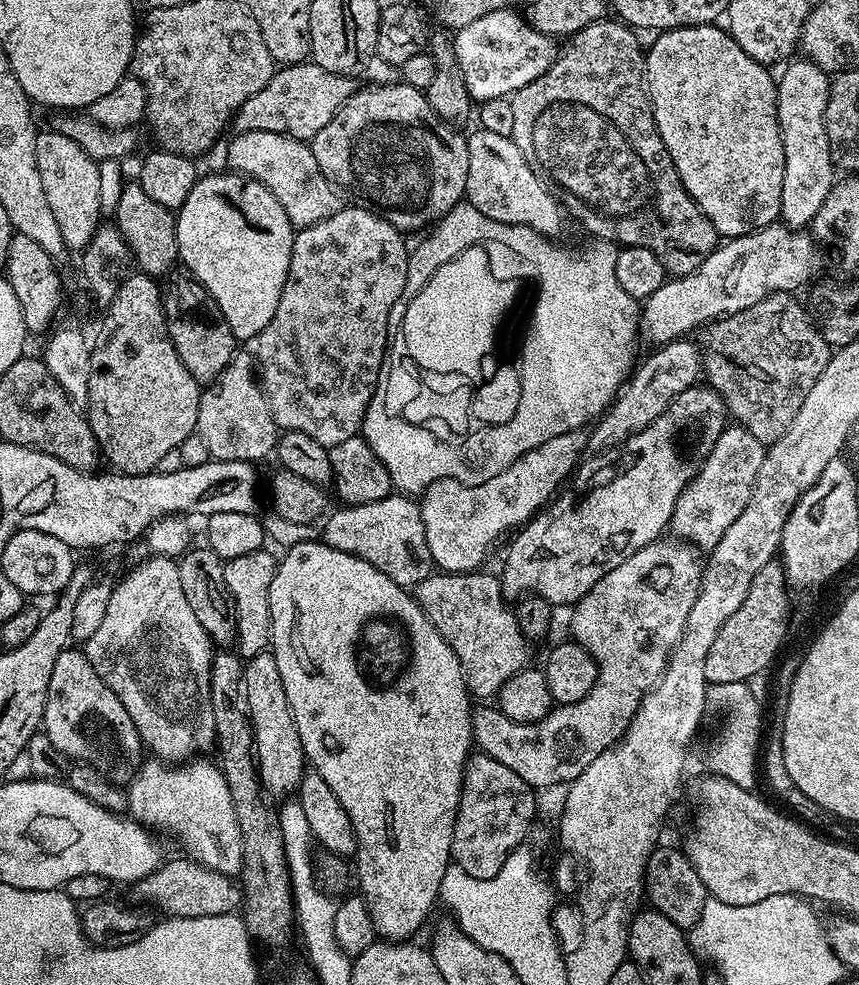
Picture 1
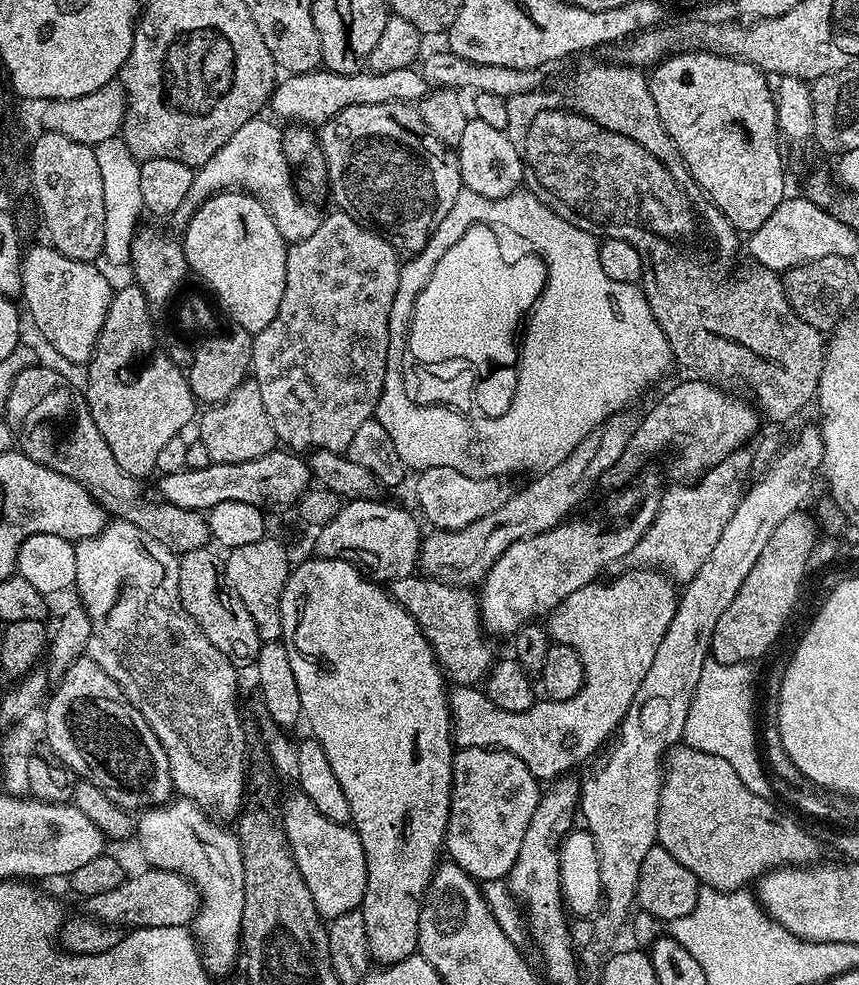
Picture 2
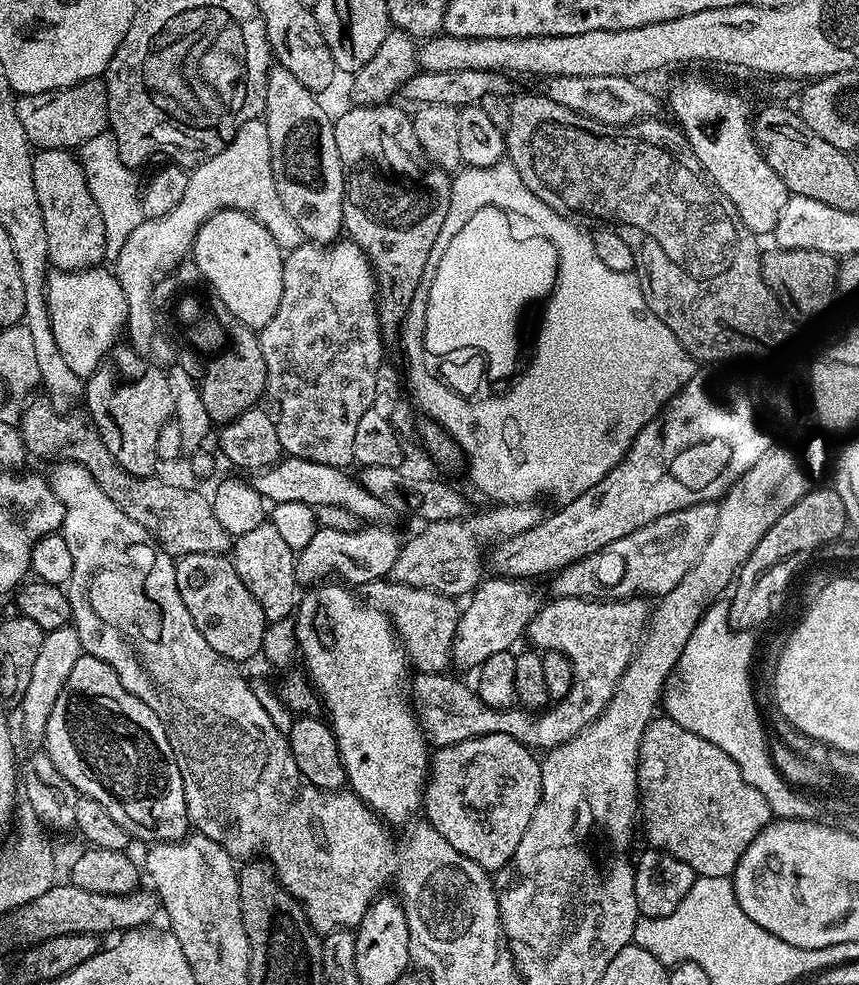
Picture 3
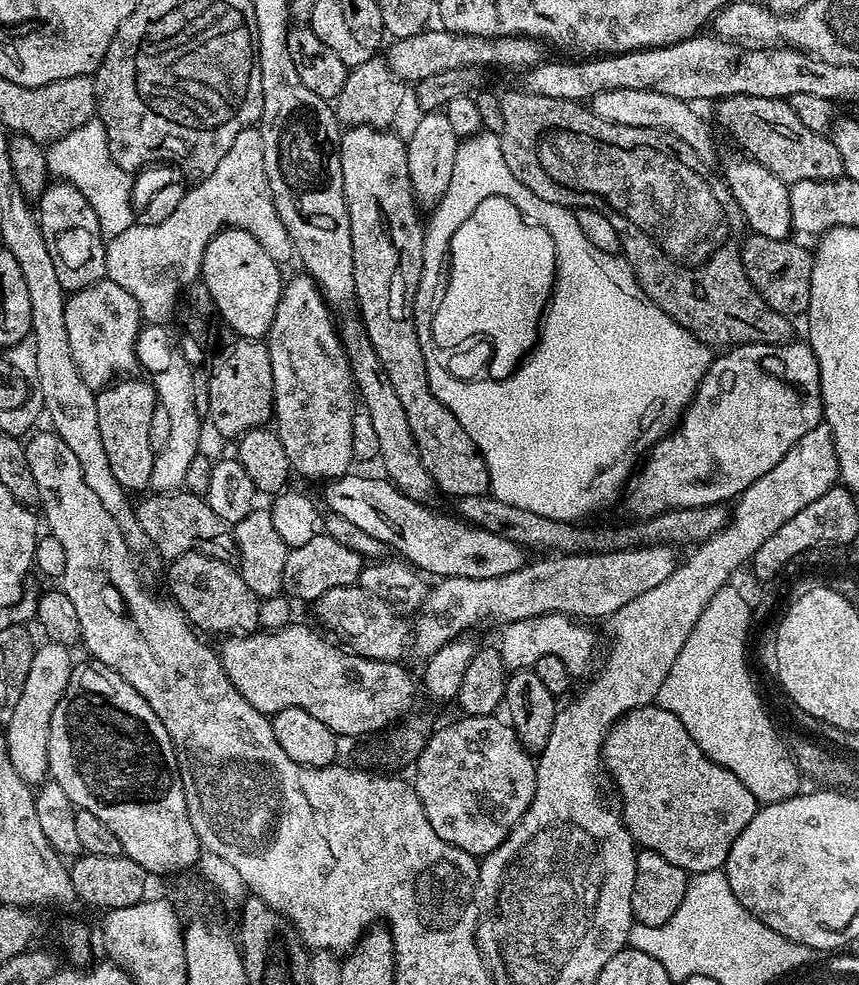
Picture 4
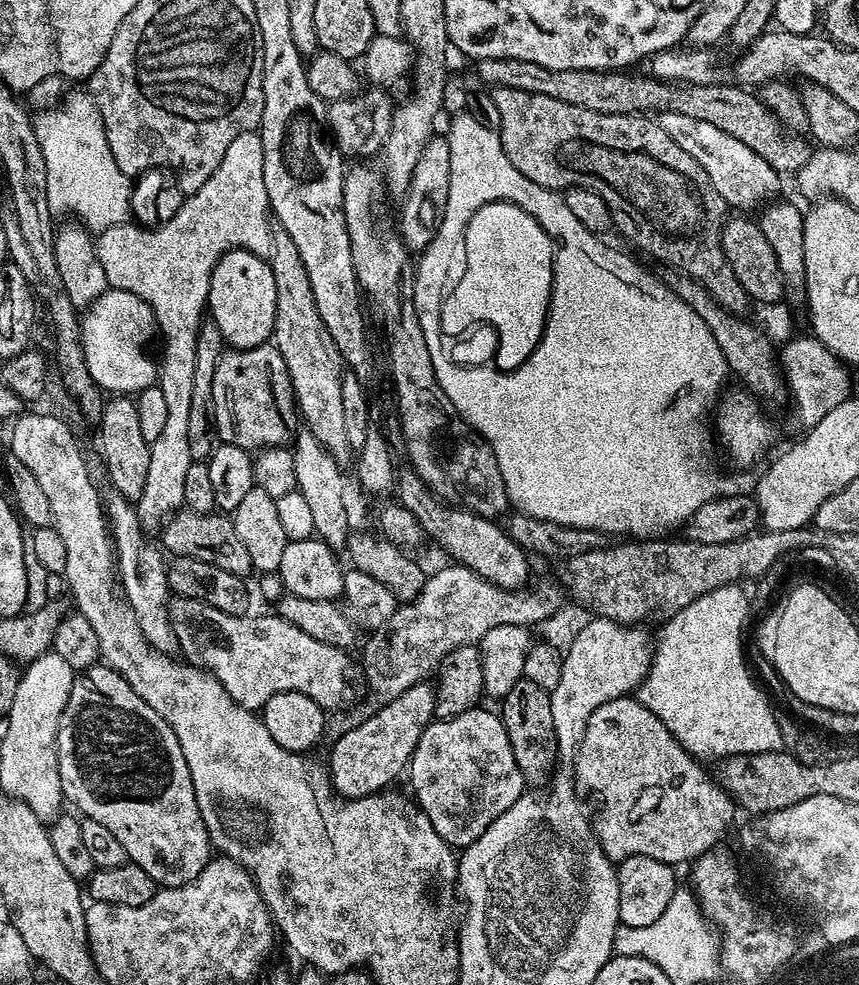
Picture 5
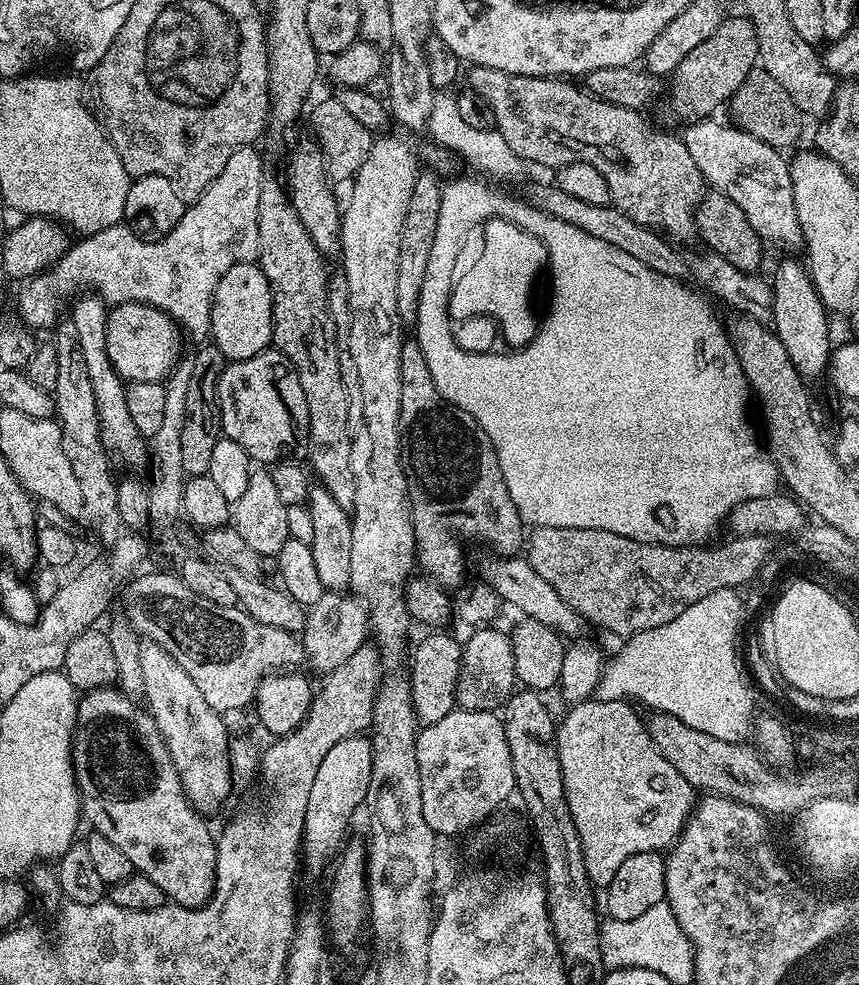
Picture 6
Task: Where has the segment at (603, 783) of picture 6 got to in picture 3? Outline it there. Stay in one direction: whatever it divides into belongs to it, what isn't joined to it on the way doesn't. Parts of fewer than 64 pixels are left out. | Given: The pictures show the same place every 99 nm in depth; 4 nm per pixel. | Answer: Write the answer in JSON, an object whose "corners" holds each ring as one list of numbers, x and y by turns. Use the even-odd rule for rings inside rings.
{"corners":[[670,718,663,719,652,719,642,734,640,765,636,768,638,808,642,813,642,822,644,818,644,832,648,835,647,843,653,848,659,848,661,852,668,852,674,858,678,858,678,862,686,862,686,866,690,866,690,870,694,870,697,876,705,876,706,878,731,877,732,871,738,866,738,858,742,858,742,854,750,846,750,842,754,842,754,838,758,838,761,830,767,824,772,823,774,817,770,806,766,802,766,798,762,798,762,794,758,794,758,790,754,790,754,786,750,786,750,782,746,782,746,778,742,778,742,770,738,770,734,758,730,758,730,754,726,754,726,750,718,750,718,746,714,746,714,742,706,742,706,738,698,738,698,734,690,734,690,730,678,726,678,722,674,722]]}

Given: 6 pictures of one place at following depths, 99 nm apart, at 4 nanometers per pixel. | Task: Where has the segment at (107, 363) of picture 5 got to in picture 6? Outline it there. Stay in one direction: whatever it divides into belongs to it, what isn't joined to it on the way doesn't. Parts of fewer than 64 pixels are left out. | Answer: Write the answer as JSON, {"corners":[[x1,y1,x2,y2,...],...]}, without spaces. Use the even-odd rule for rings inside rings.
{"corners":[[126,302,115,305,108,313,106,352,114,370,125,382,158,384,167,381,181,363,184,344,186,336,180,325,153,304]]}

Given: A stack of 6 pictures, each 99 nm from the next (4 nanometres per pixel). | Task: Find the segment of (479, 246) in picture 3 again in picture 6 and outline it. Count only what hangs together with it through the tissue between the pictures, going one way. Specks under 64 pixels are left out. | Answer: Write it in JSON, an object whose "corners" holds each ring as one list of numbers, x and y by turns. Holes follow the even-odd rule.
{"corners":[[505,220,488,221,484,225,484,245,478,262,468,265,456,277,448,303,449,317,457,322,474,318,474,314,491,316,509,349,525,348,536,336,538,327,538,312,536,316,532,309,532,287,536,284,536,275,543,268,545,271,548,259,544,244,534,234,526,234,526,230]]}

